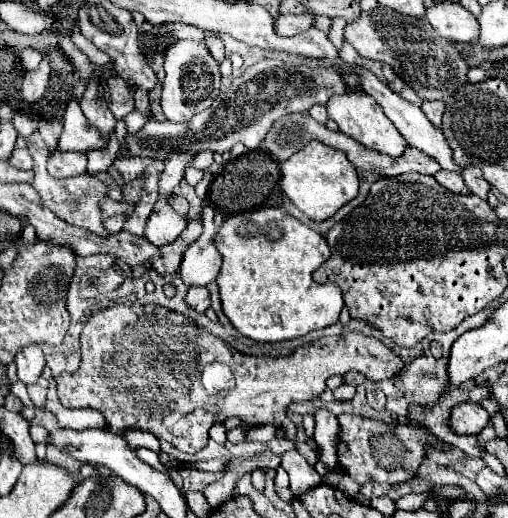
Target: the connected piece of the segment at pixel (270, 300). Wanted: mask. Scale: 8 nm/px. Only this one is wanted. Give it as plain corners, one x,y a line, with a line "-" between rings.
279,207
239,213
229,217
219,227
215,243
222,256
217,285
221,291
223,311
243,335
255,341
287,341
339,321
339,313
343,309
341,289
335,283
315,283
311,277
313,271
331,257
331,249
321,233
309,229
299,219
291,217

